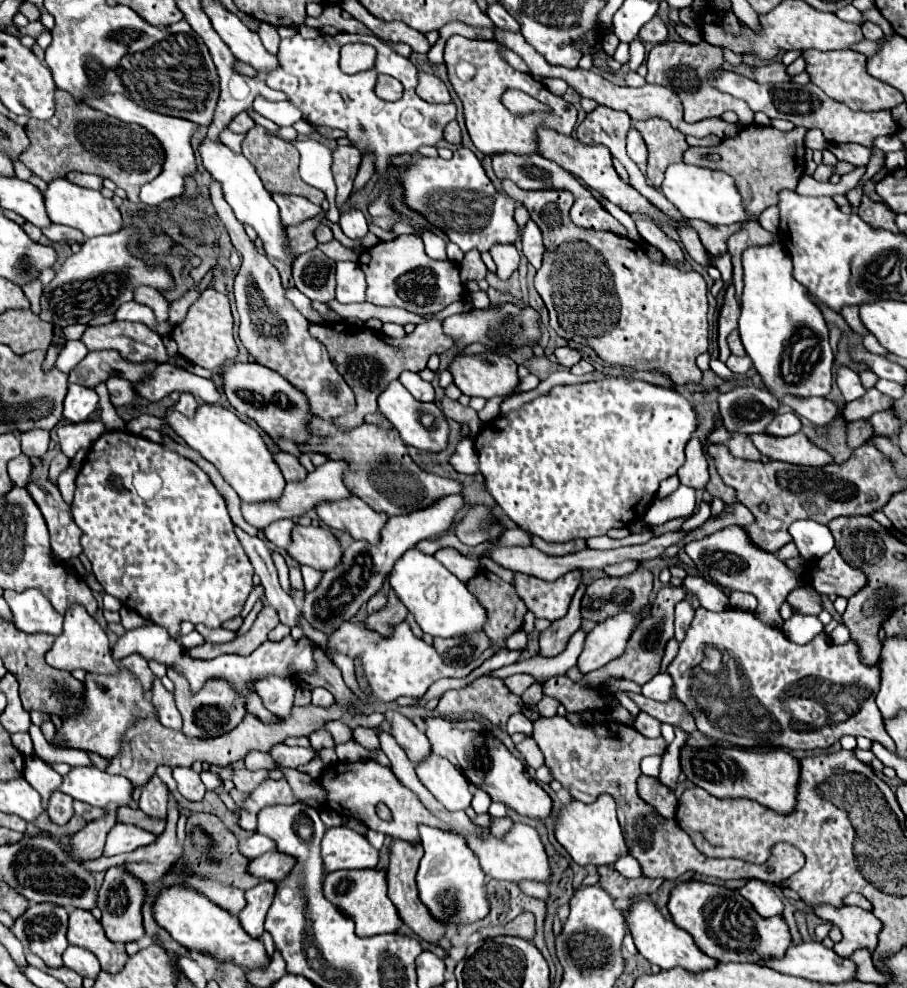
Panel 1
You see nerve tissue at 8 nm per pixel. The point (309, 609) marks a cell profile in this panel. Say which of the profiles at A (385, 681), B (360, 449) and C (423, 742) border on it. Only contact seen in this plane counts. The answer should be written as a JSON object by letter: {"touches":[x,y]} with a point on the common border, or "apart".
{"A":{"touches":[337,626]},"B":{"touches":[425,505]},"C":"apart"}

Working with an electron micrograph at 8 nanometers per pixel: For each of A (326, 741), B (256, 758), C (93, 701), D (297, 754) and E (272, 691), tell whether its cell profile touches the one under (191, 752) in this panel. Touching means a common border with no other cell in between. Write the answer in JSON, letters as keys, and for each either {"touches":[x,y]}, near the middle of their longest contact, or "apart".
{"A":{"touches":[314,730]},"B":{"touches":[253,749]},"C":{"touches":[126,730]},"D":{"touches":[274,744]},"E":{"touches":[290,714]}}

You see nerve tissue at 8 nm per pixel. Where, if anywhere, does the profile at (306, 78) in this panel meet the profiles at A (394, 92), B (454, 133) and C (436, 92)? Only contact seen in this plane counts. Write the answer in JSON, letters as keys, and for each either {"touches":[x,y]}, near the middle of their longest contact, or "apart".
{"A":{"touches":[392,77]},"B":{"touches":[444,127]},"C":{"touches":[421,97]}}

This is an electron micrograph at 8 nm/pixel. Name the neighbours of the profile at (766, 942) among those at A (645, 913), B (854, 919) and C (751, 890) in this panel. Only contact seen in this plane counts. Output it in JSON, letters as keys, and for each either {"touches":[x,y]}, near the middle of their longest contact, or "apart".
{"A":{"touches":[693,940]},"B":"apart","C":{"touches":[754,907]}}

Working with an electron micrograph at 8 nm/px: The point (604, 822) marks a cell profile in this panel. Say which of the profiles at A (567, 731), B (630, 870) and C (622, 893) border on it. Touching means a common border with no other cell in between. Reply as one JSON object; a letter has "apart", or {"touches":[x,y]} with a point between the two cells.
{"A":{"touches":[615,814]},"B":{"touches":[620,858]},"C":{"touches":[605,864]}}

